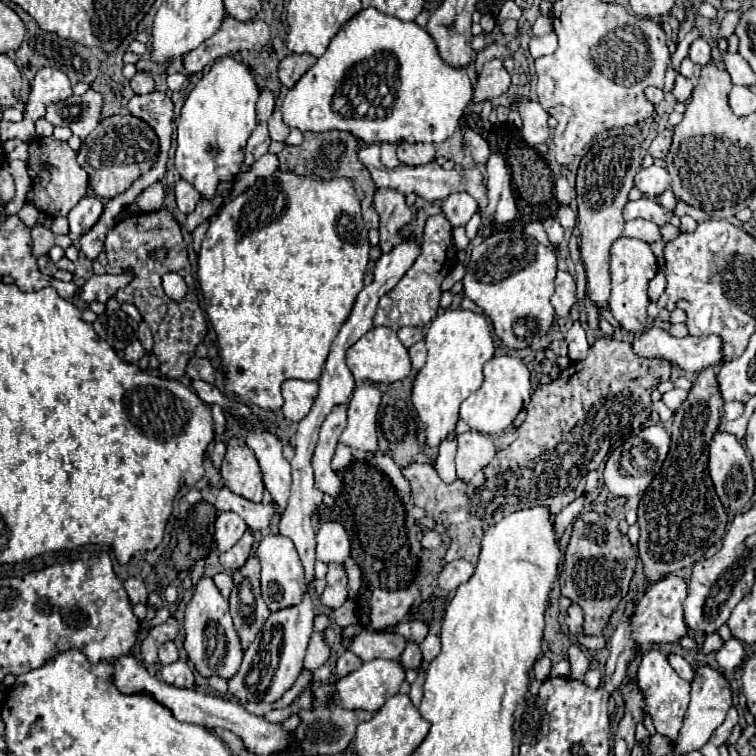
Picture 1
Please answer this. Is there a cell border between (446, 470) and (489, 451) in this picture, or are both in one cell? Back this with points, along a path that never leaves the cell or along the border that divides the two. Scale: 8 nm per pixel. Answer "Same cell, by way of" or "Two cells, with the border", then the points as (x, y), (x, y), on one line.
Two cells, with the border (456, 438), (458, 443), (458, 449), (456, 452), (455, 461), (456, 474), (458, 478)

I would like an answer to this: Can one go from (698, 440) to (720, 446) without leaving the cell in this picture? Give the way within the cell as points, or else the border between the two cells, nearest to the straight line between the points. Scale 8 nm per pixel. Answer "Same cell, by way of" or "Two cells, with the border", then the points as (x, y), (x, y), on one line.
Two cells, with the border (720, 428), (714, 432), (709, 445), (709, 475), (713, 480), (715, 491), (721, 503), (723, 503), (730, 515)

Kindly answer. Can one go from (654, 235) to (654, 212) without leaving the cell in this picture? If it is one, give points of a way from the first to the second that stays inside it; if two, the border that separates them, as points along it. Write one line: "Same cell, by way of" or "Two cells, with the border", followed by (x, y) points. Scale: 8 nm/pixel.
Two cells, with the border (626, 222), (633, 219), (641, 218), (649, 221), (654, 221), (658, 226), (660, 226)

